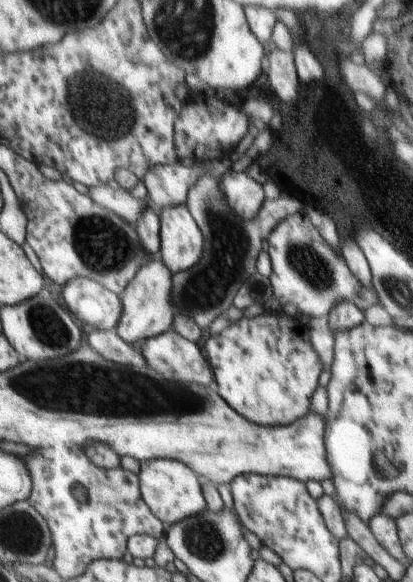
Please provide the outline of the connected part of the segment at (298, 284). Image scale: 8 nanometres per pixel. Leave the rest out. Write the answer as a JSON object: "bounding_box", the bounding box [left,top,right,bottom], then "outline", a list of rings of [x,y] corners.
{"bounding_box":[266,213,380,318],"outline":[[[295,213],[278,222],[266,238],[269,244],[268,254],[272,266],[270,283],[274,297],[279,300],[280,304],[295,304],[303,309],[311,318],[328,316],[337,303],[344,300],[353,301],[363,312],[372,304],[380,304],[379,293],[372,286],[366,289],[351,272],[347,262],[339,260],[327,245],[325,240],[319,235],[319,232],[313,227],[305,214]]]}

